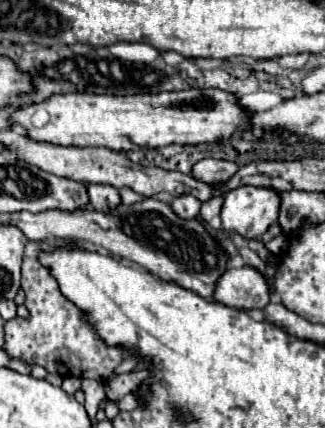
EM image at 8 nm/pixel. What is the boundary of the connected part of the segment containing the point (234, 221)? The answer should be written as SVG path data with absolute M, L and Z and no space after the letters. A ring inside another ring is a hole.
M242 185L226 193L222 207L222 229L258 239L278 219L280 193L268 187Z

